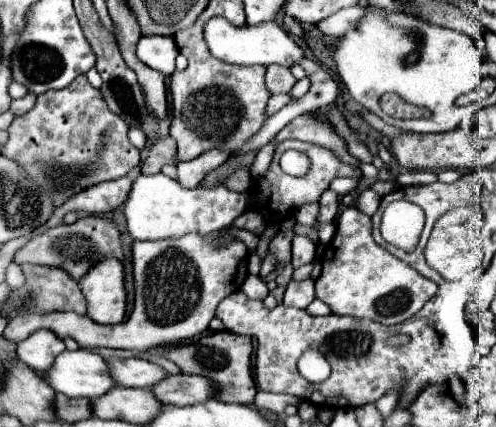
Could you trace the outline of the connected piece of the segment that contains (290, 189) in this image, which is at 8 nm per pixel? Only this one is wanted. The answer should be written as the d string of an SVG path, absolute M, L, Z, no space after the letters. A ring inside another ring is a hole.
M285 140L283 144L279 144L279 146L275 148L275 156L273 156L273 162L271 162L267 174L257 182L257 186L259 186L257 192L259 192L259 194L253 194L253 196L251 196L251 200L253 200L251 208L257 210L257 212L261 212L261 214L265 214L265 220L267 220L267 222L285 220L285 218L289 218L289 216L295 212L293 208L299 208L301 204L317 202L319 196L329 188L331 180L337 178L337 176L349 176L349 178L359 180L359 178L361 178L361 170L359 170L359 168L353 168L353 166L349 166L349 164L345 164L345 162L341 162L341 160L337 158L337 154L335 154L333 150L329 150L329 148L323 148L323 146L317 146L317 144L309 144L309 142ZM289 148L295 148L295 150L299 150L299 152L305 152L305 154L311 158L311 168L309 168L309 172L307 172L305 176L293 177L285 174L285 172L281 170L281 166L279 166L279 156L281 156L285 150L289 150Z

